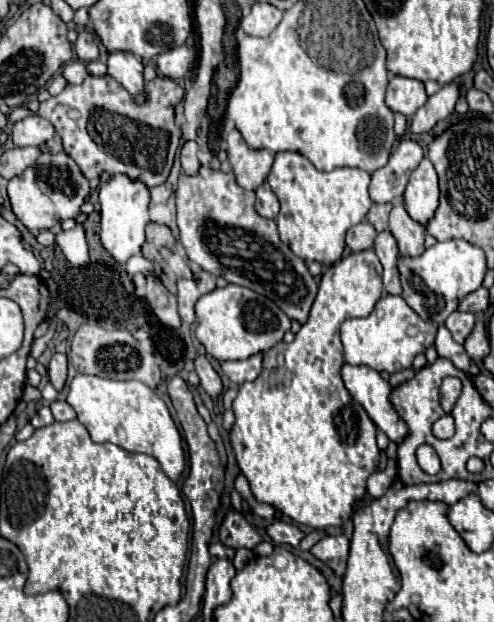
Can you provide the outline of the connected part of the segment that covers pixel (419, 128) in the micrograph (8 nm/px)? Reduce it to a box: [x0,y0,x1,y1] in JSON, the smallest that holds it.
[410,84,458,134]

